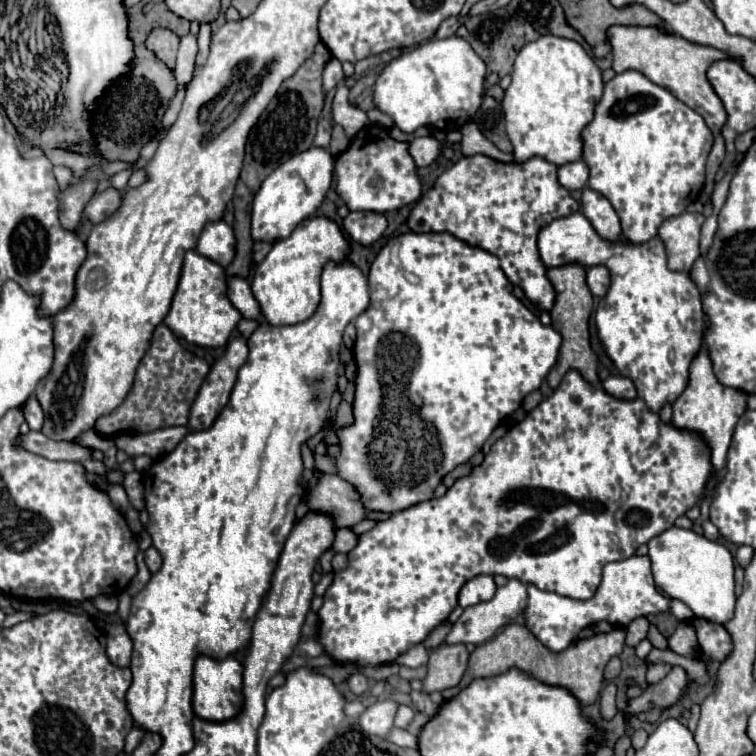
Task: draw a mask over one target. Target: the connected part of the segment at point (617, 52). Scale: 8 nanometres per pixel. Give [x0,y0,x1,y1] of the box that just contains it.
[607,26,727,204]

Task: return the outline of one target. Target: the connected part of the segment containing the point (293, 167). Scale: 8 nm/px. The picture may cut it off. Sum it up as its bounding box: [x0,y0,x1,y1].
[251,146,335,242]

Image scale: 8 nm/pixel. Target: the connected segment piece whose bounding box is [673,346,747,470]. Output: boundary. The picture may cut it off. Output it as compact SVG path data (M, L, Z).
M703 346L699 354L691 362L689 370L689 384L683 390L683 394L673 404L673 424L677 428L691 428L703 434L703 438L709 442L713 450L713 466L715 470L721 470L727 460L727 450L733 438L735 424L739 422L739 416L747 410L747 394L729 386L723 386L713 372L713 362L709 356L709 350Z

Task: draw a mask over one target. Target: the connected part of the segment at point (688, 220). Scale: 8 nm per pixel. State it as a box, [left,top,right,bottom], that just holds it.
[659,214,703,272]

